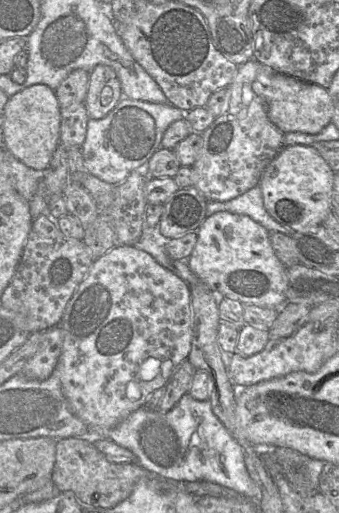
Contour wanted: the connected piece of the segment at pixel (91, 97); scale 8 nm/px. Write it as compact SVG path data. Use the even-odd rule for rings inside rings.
M99 64L89 73L85 107L90 119L101 119L122 99L121 84L110 66Z

